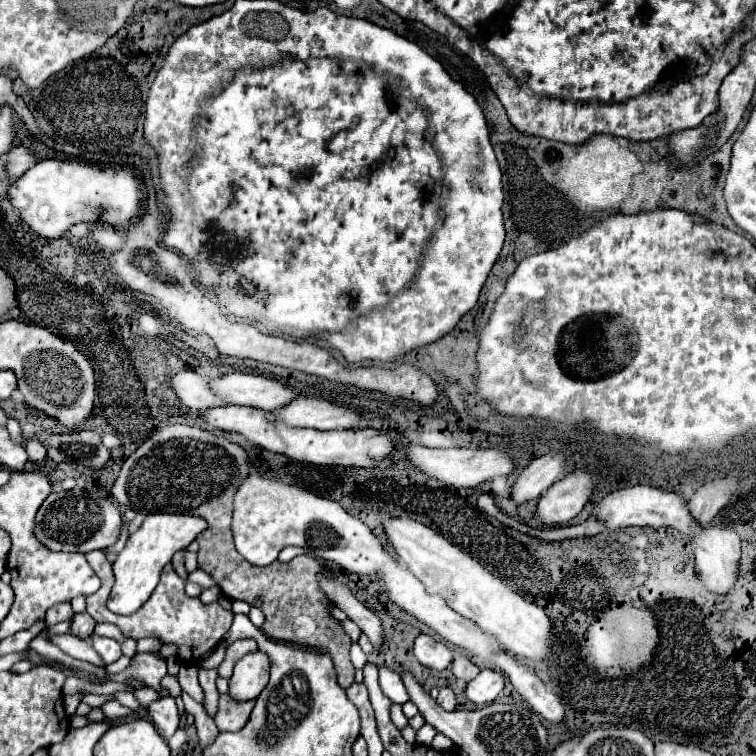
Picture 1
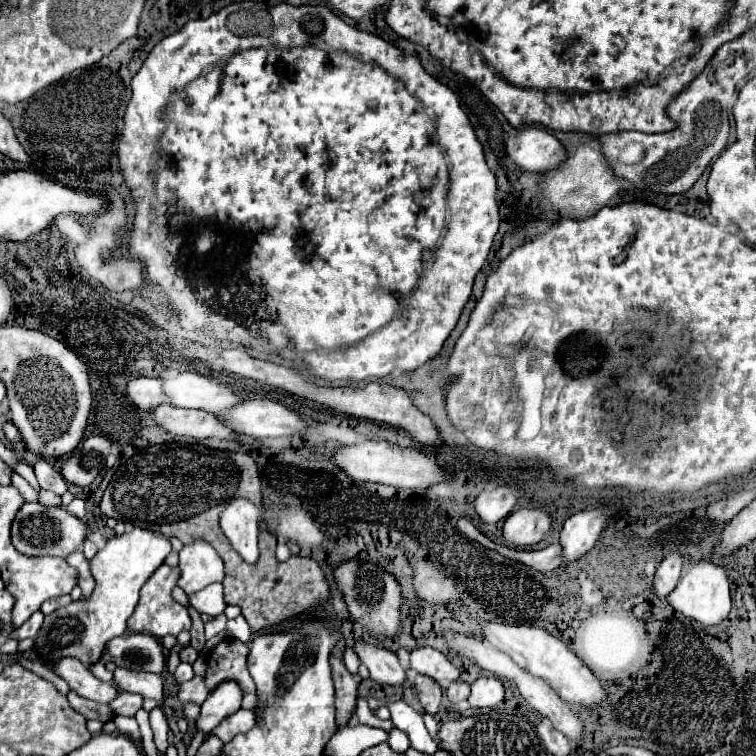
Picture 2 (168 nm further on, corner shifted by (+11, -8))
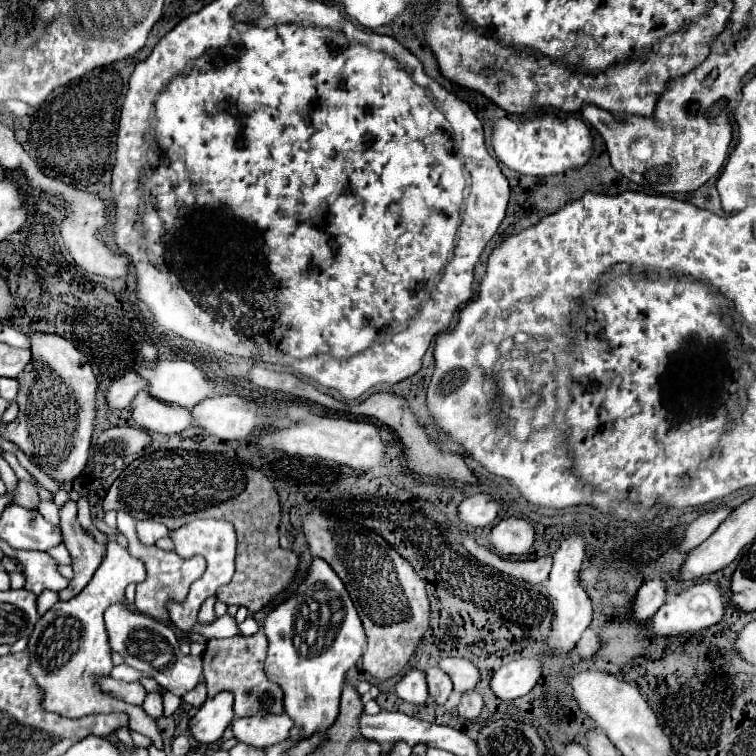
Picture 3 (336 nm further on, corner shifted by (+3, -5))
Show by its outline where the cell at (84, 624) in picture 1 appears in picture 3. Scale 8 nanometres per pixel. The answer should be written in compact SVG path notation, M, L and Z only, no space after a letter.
M110 539L106 547L108 547L106 557L98 567L98 571L94 573L92 581L86 585L86 589L80 591L70 601L58 601L36 623L28 639L28 655L30 655L28 673L32 673L36 685L40 685L40 689L44 691L42 705L46 707L46 711L70 719L96 715L96 713L124 711L130 715L132 729L152 737L154 745L162 749L164 745L156 721L150 715L146 715L142 707L128 705L120 699L114 699L112 695L104 693L98 685L98 677L108 677L114 667L110 659L108 633L102 615L112 603L122 603L126 599L124 591L130 583L142 583L146 579L144 563L132 557L126 547L120 547L114 539Z

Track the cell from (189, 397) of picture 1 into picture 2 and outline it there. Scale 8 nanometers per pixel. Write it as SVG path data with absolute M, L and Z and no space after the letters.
M136 378L128 382L128 398L142 410L152 410L160 404L168 404L168 396L164 396L160 378Z

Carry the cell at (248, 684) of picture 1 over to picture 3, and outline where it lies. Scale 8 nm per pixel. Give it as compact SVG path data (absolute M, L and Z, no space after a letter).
M218 693L214 699L206 699L206 703L198 709L198 713L190 719L190 735L198 743L216 743L226 727L230 725L234 711L232 711L234 697L232 693Z

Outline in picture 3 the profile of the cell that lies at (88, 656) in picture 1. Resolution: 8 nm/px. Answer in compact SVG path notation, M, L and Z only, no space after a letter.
M118 665L112 669L112 679L120 679L120 681L140 681L144 677L152 677L150 673L140 673L138 669L132 669L130 665Z

